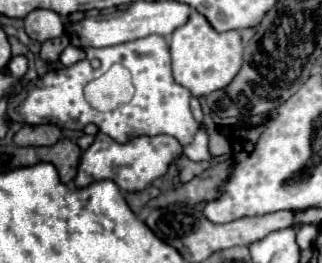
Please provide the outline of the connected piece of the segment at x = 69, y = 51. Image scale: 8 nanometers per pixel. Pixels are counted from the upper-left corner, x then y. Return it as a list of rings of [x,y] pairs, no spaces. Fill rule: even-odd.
[[[66,46],[64,48],[64,52],[60,54],[60,62],[64,64],[64,66],[72,66],[72,64],[76,64],[78,60],[82,60],[84,58],[84,52],[80,50],[80,48],[76,48],[76,46]]]

